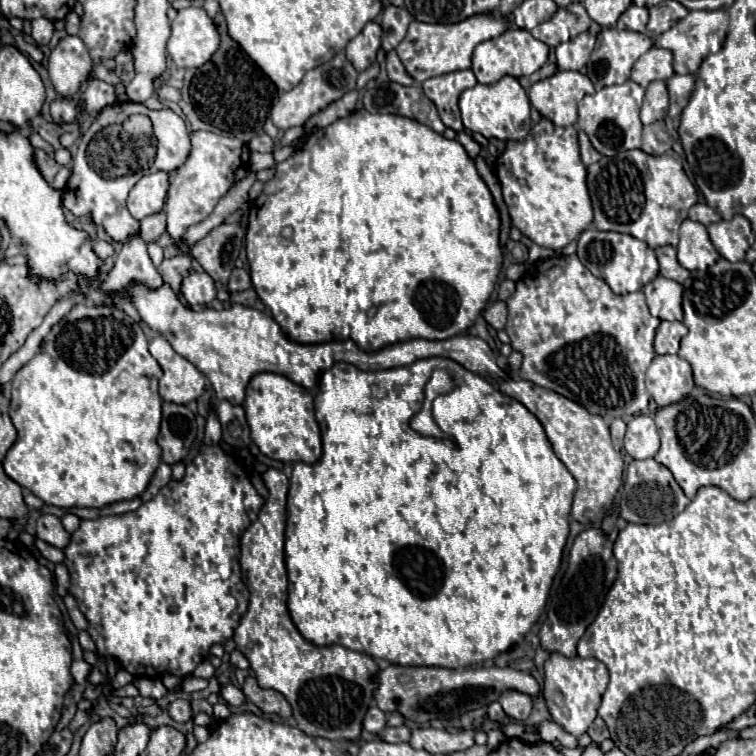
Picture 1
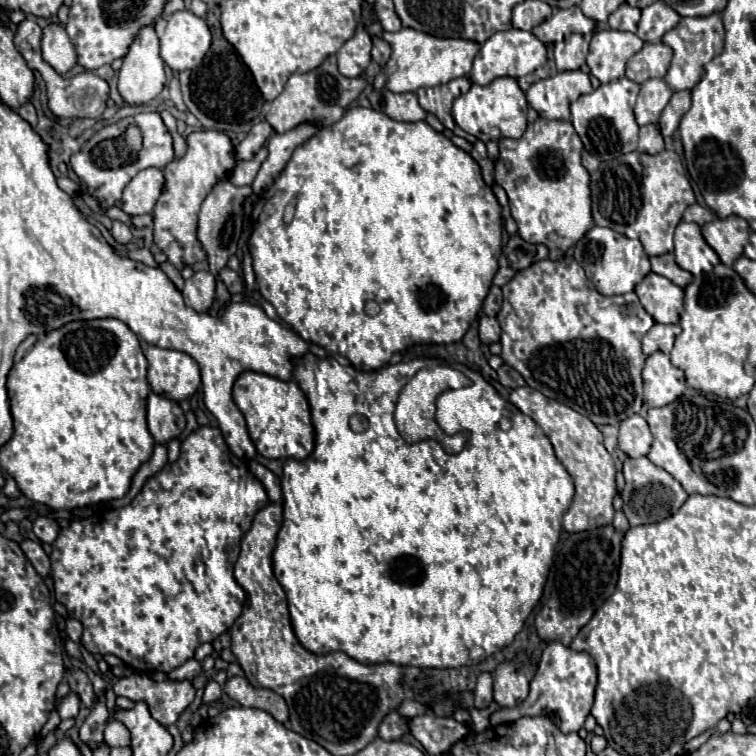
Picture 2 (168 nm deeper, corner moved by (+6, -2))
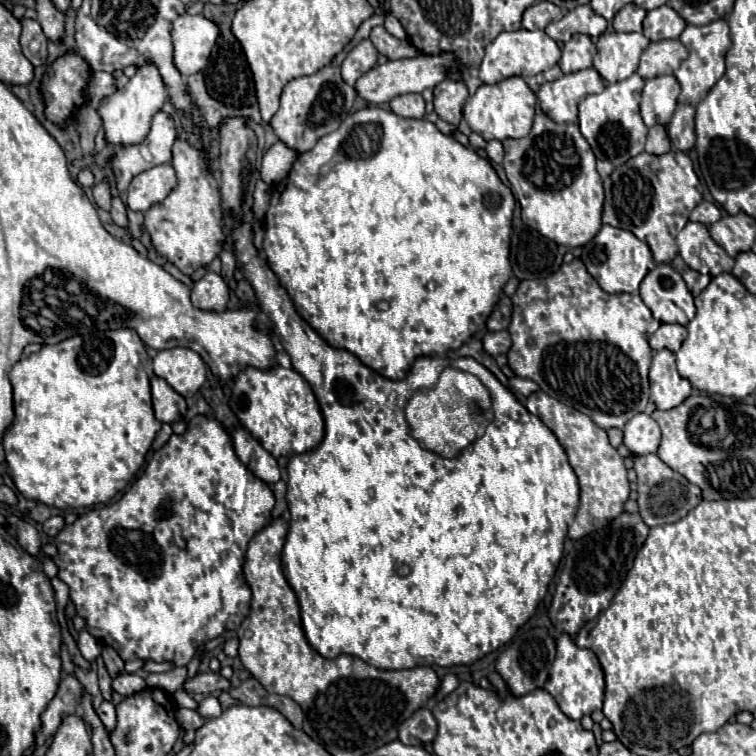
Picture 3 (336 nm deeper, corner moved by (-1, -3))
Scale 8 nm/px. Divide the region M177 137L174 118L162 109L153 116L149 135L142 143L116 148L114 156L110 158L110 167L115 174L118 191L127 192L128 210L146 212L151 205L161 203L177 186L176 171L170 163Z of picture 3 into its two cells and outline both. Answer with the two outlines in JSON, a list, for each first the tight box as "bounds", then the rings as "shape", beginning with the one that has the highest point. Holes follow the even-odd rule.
[{"bounds":[110,110,178,192],"shape":[[[159,110],[153,116],[152,125],[149,135],[142,143],[130,145],[128,147],[116,148],[114,156],[110,158],[110,167],[116,177],[116,186],[118,191],[125,192],[128,189],[131,181],[152,167],[162,165],[162,163],[169,163],[172,160],[172,148],[174,141],[178,137],[174,118],[162,110]]]},{"bounds":[127,163,177,212],"shape":[[[162,163],[148,171],[139,173],[129,184],[127,192],[128,210],[146,212],[151,205],[161,203],[177,186],[176,171],[172,163]]]}]

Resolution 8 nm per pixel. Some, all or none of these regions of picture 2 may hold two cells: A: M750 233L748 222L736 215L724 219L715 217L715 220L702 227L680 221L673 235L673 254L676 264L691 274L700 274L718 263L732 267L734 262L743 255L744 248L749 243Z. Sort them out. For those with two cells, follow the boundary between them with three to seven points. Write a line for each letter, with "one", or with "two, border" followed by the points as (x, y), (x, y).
A: two, border (701, 227), (700, 231), (703, 240), (721, 262)

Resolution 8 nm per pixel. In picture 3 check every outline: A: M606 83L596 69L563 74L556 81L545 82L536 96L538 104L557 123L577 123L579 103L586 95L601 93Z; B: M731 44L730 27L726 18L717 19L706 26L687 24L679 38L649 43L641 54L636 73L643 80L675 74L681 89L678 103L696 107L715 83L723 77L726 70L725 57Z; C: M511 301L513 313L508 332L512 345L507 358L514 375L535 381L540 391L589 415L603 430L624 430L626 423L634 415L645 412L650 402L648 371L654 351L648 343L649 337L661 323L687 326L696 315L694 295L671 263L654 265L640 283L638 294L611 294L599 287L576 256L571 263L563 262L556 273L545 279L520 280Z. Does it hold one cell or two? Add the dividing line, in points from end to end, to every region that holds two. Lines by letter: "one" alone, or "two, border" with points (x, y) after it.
A: one
B: two, border (679, 38), (678, 40), (688, 51), (688, 54), (674, 71), (675, 73)
C: two, border (639, 293), (642, 301), (660, 323)

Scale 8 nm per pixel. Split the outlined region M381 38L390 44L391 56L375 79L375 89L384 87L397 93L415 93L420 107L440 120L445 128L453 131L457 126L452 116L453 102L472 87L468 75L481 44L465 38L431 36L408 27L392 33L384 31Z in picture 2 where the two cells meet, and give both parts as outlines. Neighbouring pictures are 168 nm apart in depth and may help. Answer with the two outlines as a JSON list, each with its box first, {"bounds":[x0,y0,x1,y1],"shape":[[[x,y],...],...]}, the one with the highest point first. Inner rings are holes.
[{"bounds":[374,27,481,93],"shape":[[[402,27],[398,32],[383,32],[383,40],[391,47],[388,63],[376,77],[374,87],[388,88],[392,92],[415,93],[420,88],[439,86],[461,76],[468,76],[474,57],[480,51],[481,44],[465,38],[440,38],[420,30]]]},{"bounds":[415,76,472,131],"shape":[[[461,76],[439,86],[420,88],[415,94],[418,95],[420,107],[426,113],[434,115],[445,128],[453,131],[457,126],[452,116],[453,102],[466,94],[472,84],[468,76]]]}]

